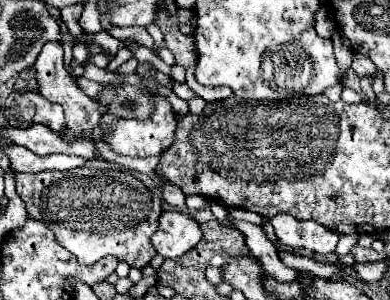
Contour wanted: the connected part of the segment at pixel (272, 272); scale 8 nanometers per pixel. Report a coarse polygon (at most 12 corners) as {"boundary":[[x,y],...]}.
{"boundary":[[237,220],[249,252],[277,282],[297,280],[261,226]]}

